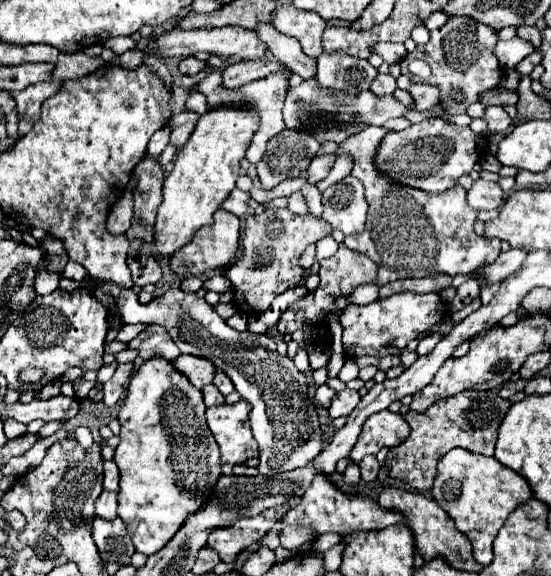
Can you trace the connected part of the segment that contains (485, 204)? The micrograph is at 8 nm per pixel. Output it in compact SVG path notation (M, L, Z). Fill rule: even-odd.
M479 178L467 192L467 202L475 210L493 210L503 204L503 190L497 182L487 182Z

